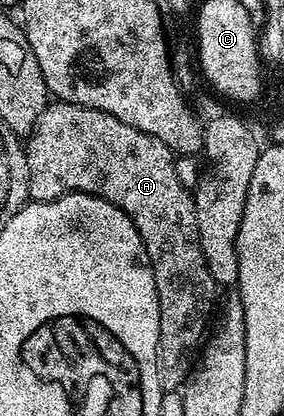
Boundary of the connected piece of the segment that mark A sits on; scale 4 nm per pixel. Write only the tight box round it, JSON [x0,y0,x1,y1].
[24,100,218,392]

